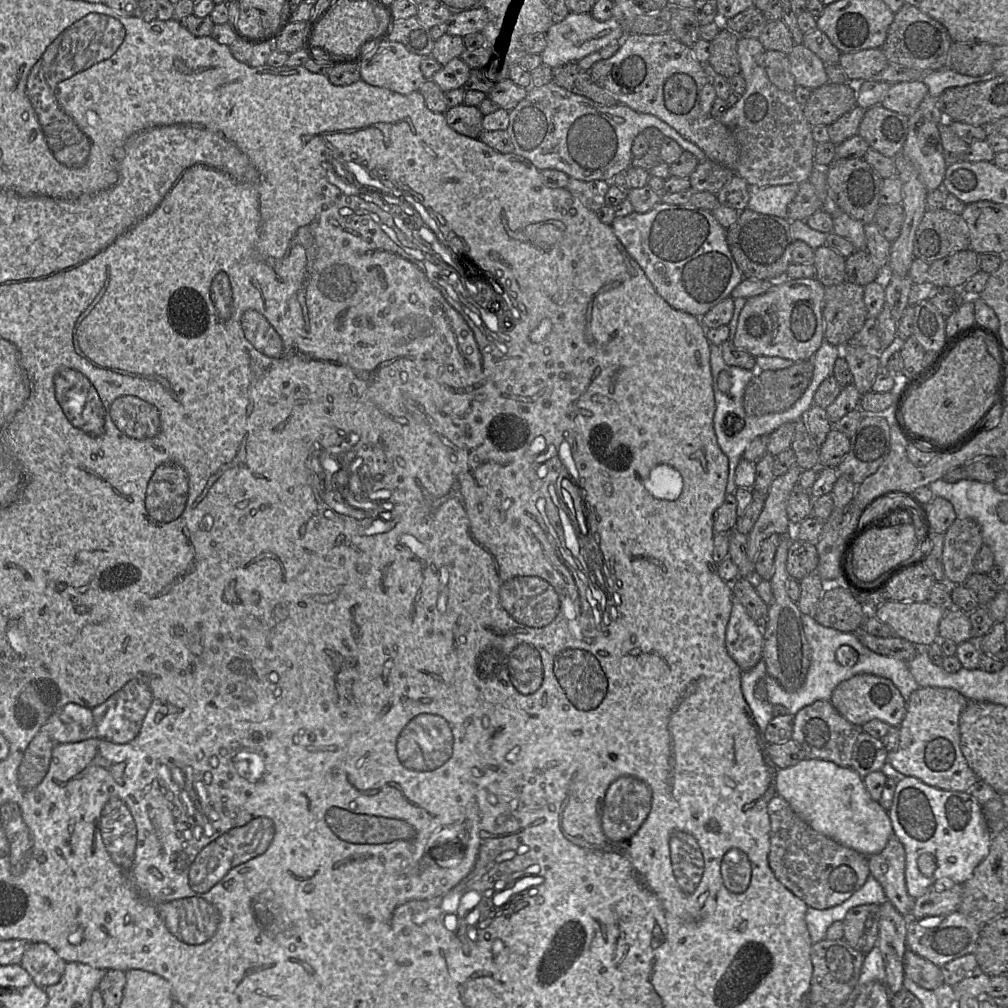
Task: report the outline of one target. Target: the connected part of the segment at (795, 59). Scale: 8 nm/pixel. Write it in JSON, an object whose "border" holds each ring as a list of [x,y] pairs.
{"border":[[[795,44],[788,58],[796,86],[813,90],[829,82],[825,63],[804,44]]]}

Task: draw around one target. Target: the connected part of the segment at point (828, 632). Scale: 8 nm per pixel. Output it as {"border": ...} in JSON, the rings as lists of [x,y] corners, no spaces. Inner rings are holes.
{"border":[[[802,614],[801,619],[804,633],[811,649],[811,662],[805,682],[800,689],[794,692],[784,690],[773,677],[768,675],[765,663],[762,660],[753,668],[742,673],[742,694],[761,733],[774,718],[774,705],[784,706],[788,714],[794,715],[801,708],[816,701],[829,701],[833,690],[840,682],[858,674],[872,674],[889,679],[898,688],[906,701],[912,692],[919,688],[907,662],[875,653],[862,644],[857,633],[845,633],[822,626],[815,620],[813,615]],[[757,683],[765,685],[767,700],[759,700],[754,696],[754,687]]]}

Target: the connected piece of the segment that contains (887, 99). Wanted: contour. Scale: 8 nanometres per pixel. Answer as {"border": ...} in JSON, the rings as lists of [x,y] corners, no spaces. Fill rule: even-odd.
{"border":[[[921,80],[896,82],[890,85],[881,105],[909,117],[927,95],[928,88]]]}

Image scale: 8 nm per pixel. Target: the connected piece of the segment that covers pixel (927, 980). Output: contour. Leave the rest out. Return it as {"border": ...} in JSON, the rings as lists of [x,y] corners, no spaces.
{"border":[[[909,949],[903,956],[903,969],[905,977],[926,990],[945,989],[940,967]]]}

